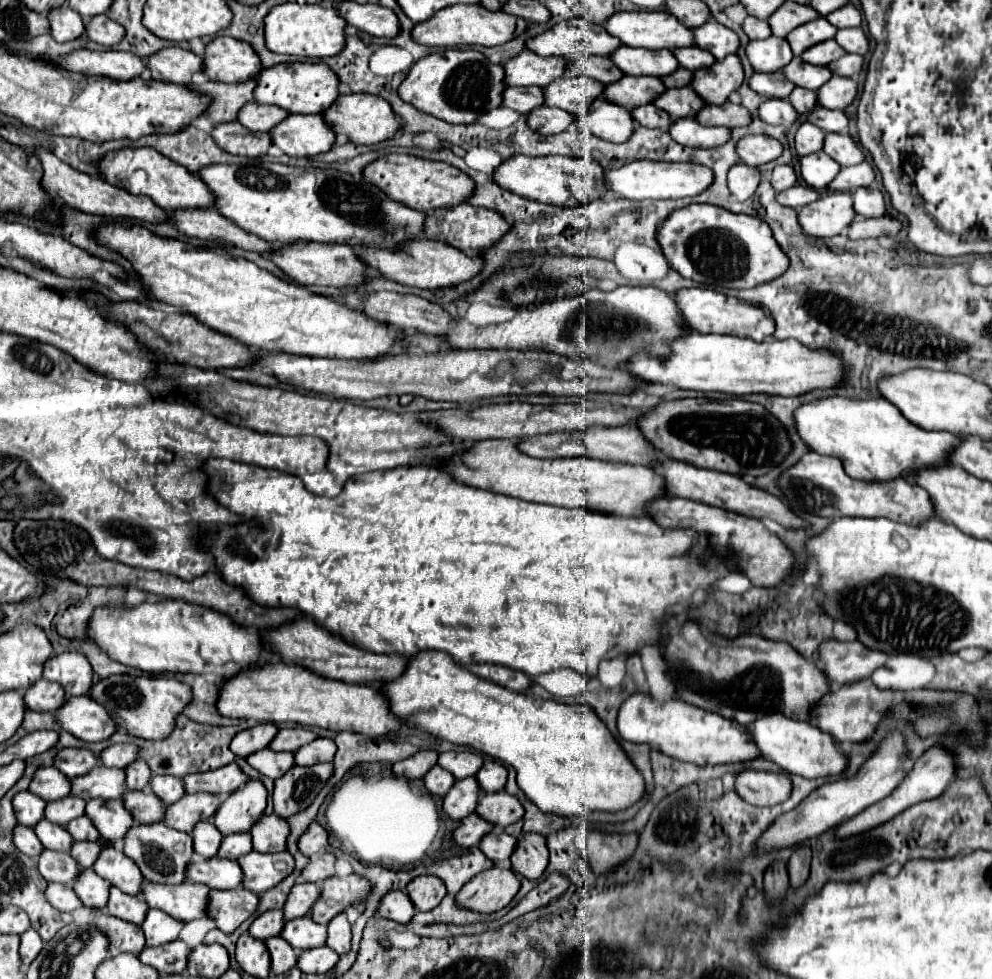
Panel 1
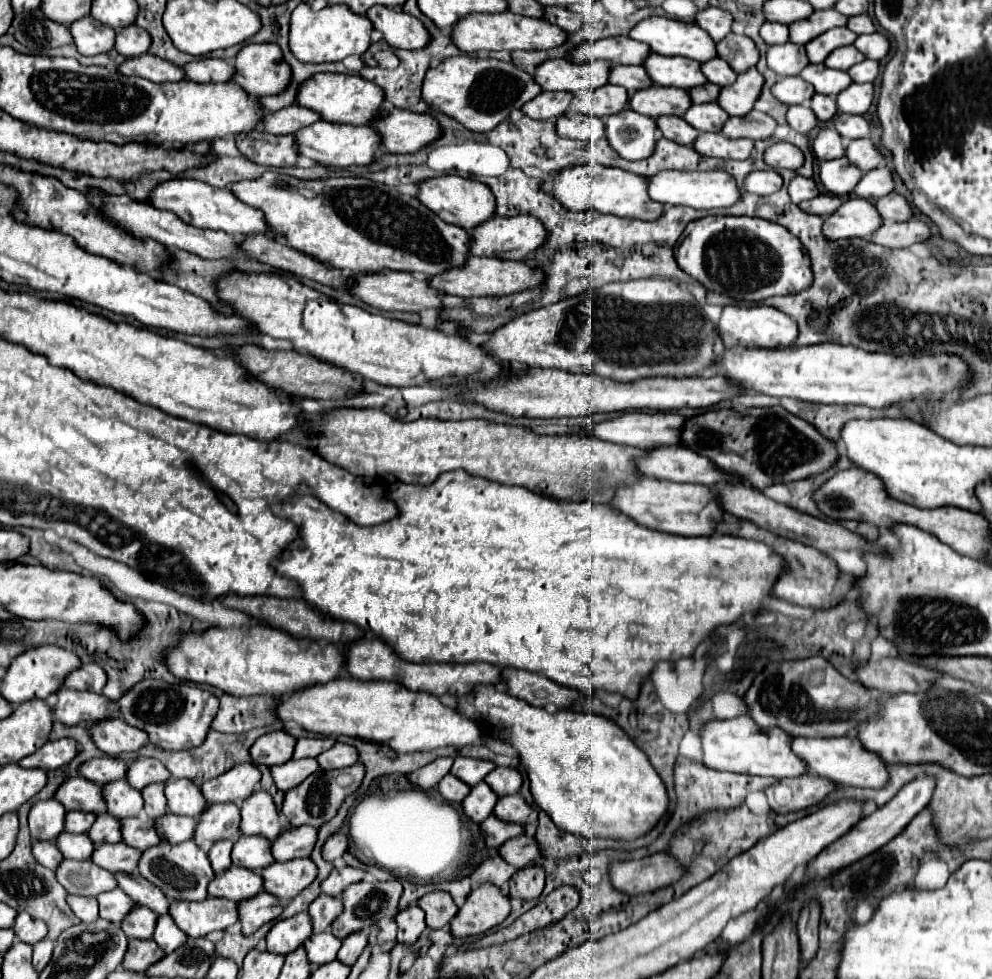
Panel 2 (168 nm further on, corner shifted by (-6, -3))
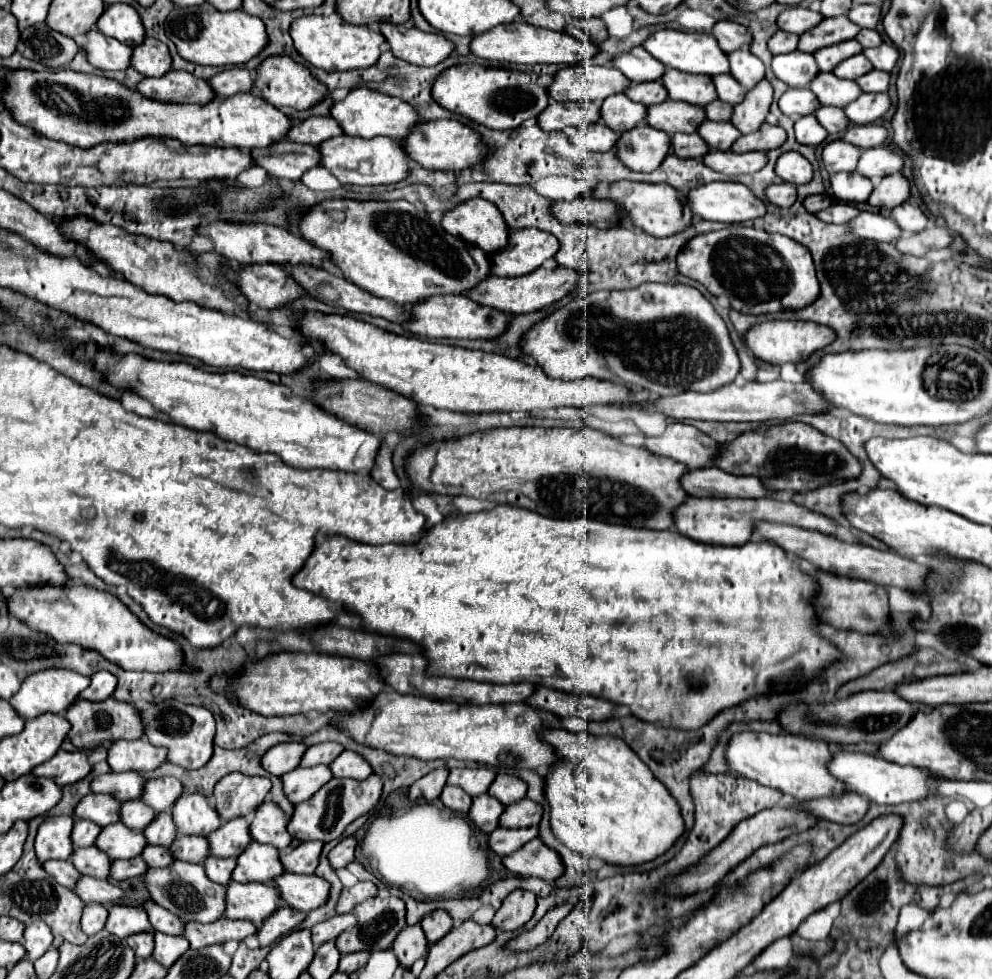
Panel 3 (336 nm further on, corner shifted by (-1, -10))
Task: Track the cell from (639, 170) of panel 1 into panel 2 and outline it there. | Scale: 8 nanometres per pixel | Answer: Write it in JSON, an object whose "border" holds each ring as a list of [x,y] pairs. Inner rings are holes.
{"border":[[[668,170],[668,172],[660,172],[650,178],[650,198],[662,204],[678,204],[678,206],[710,210],[710,208],[728,208],[740,202],[742,194],[738,190],[734,176],[724,170],[712,170],[712,172]]]}

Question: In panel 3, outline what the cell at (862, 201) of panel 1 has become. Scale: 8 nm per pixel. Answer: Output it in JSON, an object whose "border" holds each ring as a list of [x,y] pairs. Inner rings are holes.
{"border":[[[909,201],[891,209],[891,219],[901,227],[903,233],[917,233],[917,231],[925,229],[927,221],[929,221],[929,217],[919,207],[911,205]]]}

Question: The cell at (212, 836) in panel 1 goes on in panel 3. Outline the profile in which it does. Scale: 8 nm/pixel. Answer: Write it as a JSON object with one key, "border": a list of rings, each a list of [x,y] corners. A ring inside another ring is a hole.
{"border":[[[209,855],[203,861],[207,877],[219,885],[227,885],[231,881],[231,871],[235,867],[235,857],[213,857]]]}

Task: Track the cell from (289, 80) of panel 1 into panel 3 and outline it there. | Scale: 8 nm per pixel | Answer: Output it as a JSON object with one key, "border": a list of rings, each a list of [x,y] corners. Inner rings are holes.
{"border":[[[355,87],[347,93],[345,99],[335,101],[333,107],[331,107],[331,117],[341,125],[341,129],[347,135],[365,137],[365,139],[371,139],[371,137],[377,137],[377,135],[403,139],[409,133],[409,129],[419,121],[413,107],[409,103],[405,103],[403,99],[383,95],[383,93],[367,89],[367,87]]]}

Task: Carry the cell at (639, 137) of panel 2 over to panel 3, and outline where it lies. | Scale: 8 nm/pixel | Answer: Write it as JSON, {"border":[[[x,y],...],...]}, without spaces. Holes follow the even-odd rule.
{"border":[[[645,123],[621,133],[615,143],[617,157],[623,161],[625,167],[631,171],[651,173],[661,165],[665,155],[669,153],[671,137],[665,131],[653,129]]]}

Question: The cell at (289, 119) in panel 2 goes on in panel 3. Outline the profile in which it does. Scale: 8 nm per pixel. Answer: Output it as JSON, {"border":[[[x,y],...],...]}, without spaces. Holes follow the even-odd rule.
{"border":[[[307,117],[305,121],[299,121],[293,125],[293,129],[287,131],[289,141],[297,143],[309,143],[309,145],[319,145],[321,141],[341,135],[341,127],[333,117]]]}

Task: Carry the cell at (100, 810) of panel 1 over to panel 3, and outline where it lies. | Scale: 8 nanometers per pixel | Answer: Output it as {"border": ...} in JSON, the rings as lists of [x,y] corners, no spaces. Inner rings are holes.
{"border":[[[147,845],[141,851],[141,859],[149,865],[149,867],[165,867],[169,863],[173,863],[173,855],[169,855],[169,849],[161,847],[161,845]]]}

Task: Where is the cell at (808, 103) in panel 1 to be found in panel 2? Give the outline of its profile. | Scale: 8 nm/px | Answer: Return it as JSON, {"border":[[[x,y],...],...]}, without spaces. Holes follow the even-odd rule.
{"border":[[[814,94],[810,108],[814,110],[816,118],[822,122],[828,122],[830,118],[834,118],[834,112],[838,112],[838,104],[834,96],[824,96],[824,94]]]}

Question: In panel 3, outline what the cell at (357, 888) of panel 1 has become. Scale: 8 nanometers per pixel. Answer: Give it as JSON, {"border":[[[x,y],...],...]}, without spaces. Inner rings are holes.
{"border":[[[371,897],[363,903],[357,903],[353,909],[357,917],[355,929],[343,931],[337,939],[335,945],[339,953],[353,953],[353,951],[369,951],[369,949],[389,949],[397,933],[405,927],[405,903],[399,897]]]}

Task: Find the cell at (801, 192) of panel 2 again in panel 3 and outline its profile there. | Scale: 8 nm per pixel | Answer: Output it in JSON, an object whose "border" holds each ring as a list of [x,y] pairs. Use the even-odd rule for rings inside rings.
{"border":[[[807,195],[803,199],[803,207],[811,213],[817,213],[821,209],[827,209],[833,203],[833,199],[829,195]]]}

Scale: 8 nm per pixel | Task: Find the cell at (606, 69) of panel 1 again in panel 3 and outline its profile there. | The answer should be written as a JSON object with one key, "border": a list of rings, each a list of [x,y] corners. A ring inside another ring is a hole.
{"border":[[[647,81],[647,83],[633,83],[629,89],[625,89],[625,95],[631,101],[643,103],[643,105],[655,105],[667,99],[665,87],[661,85],[661,81]]]}

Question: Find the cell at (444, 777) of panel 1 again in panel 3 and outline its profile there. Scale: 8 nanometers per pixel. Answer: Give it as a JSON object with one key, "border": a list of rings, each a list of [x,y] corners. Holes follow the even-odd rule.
{"border":[[[445,785],[439,799],[441,799],[441,803],[445,807],[449,807],[453,811],[459,811],[463,815],[469,811],[469,805],[471,805],[471,797],[465,791],[461,791],[461,789],[453,787],[453,785]]]}

